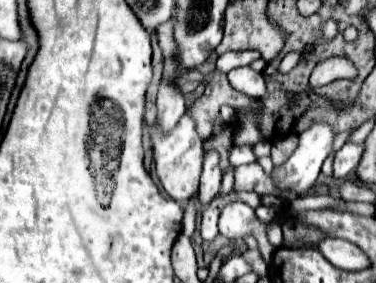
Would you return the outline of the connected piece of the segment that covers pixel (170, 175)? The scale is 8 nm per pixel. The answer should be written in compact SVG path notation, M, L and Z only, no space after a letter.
M184 115L180 119L180 123L168 135L162 135L158 131L158 125L154 123L150 133L152 133L152 149L154 149L156 173L160 177L160 183L164 187L164 191L176 201L188 201L190 197L194 197L198 193L198 181L200 181L202 161L204 161L202 139L198 137L198 133L194 129L194 121L188 115Z

